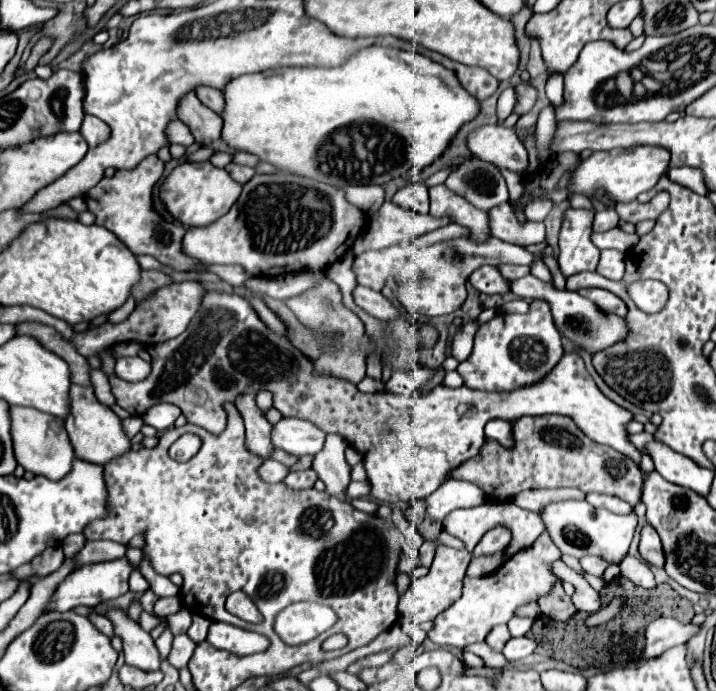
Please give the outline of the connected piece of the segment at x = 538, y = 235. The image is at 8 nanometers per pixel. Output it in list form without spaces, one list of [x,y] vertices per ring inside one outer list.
[[[508,202],[498,204],[496,208],[488,210],[492,216],[492,236],[512,244],[540,244],[546,240],[544,224],[542,222],[526,222],[520,224],[516,216],[512,216],[512,206]]]

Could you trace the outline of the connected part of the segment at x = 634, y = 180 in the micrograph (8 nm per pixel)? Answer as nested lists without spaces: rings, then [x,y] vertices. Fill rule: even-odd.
[[[636,146],[636,148],[614,148],[610,152],[594,152],[590,158],[582,160],[582,164],[576,168],[570,180],[570,192],[580,192],[594,196],[592,190],[604,188],[618,204],[634,200],[638,194],[648,192],[652,184],[660,180],[660,176],[668,170],[670,164],[670,152],[666,148],[656,146]]]

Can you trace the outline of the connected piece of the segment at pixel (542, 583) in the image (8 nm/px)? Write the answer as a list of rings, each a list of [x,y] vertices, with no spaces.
[[[544,532],[532,546],[520,550],[516,556],[512,556],[510,560],[506,560],[504,566],[498,568],[496,572],[492,572],[492,574],[484,576],[484,578],[470,578],[470,576],[466,576],[460,600],[456,600],[454,604],[450,604],[444,612],[440,612],[440,616],[436,616],[432,620],[434,626],[428,632],[428,638],[434,644],[438,644],[438,646],[458,646],[458,648],[466,648],[468,644],[482,642],[486,638],[486,634],[490,632],[490,628],[494,628],[496,624],[508,622],[514,616],[514,610],[518,606],[522,606],[526,602],[532,602],[532,600],[538,600],[542,594],[550,592],[550,588],[556,582],[556,578],[548,570],[548,562],[554,562],[554,560],[560,560],[560,550],[552,544],[548,532]]]

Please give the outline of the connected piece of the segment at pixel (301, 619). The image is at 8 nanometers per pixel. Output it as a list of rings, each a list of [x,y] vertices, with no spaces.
[[[296,602],[284,608],[274,624],[276,634],[286,644],[304,644],[336,622],[336,612],[318,602]]]

